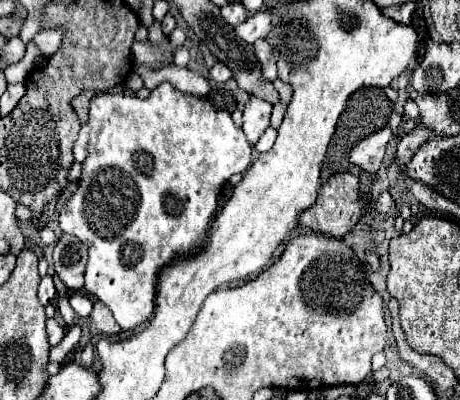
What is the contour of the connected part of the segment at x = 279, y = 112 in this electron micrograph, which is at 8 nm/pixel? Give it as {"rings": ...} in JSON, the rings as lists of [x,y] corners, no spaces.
{"rings":[[[282,101],[277,102],[273,106],[273,111],[270,120],[270,127],[278,129],[285,115],[287,105]]]}

